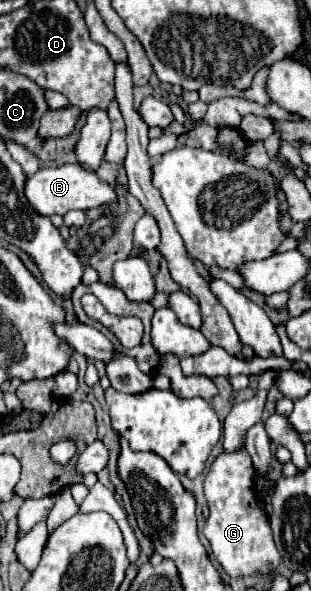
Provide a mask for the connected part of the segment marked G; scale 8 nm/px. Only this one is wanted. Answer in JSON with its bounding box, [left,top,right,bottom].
[205,447,281,575]

